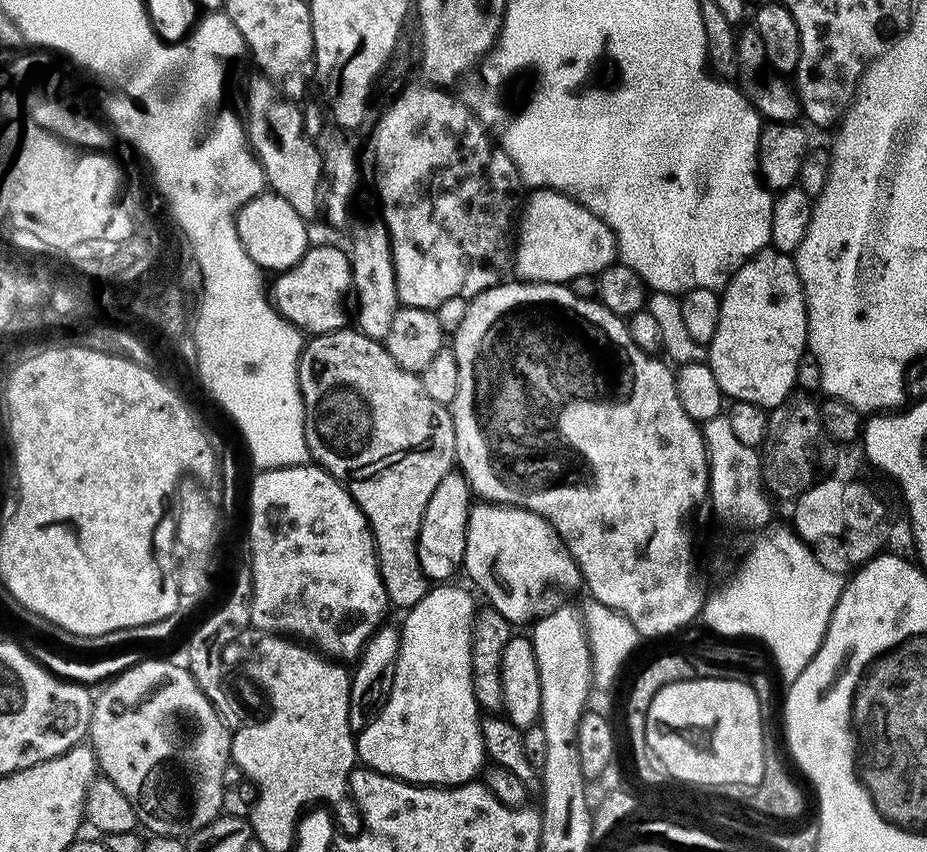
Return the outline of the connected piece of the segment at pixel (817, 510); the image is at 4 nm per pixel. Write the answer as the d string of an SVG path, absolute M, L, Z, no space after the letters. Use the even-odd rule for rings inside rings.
M830 477L812 484L793 501L794 512L790 521L793 531L808 544L844 535L849 560L857 564L867 563L883 549L881 546L888 532L888 508L883 498L868 485L858 480Z

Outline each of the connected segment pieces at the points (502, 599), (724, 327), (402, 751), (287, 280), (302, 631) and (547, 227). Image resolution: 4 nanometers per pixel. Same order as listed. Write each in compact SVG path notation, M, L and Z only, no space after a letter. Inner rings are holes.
M473 503L468 516L463 571L480 587L487 603L513 626L527 625L547 613L551 588L580 588L580 567L549 520L521 508Z
M769 246L763 252L750 257L733 274L731 280L724 285L720 296L718 330L714 330L714 338L706 347L707 366L713 371L725 397L733 401L754 402L771 410L793 395L797 387L799 359L808 348L808 318L803 282L799 280L796 263L789 253L777 252Z
M440 582L429 587L428 592L414 607L407 609L404 624L399 625L400 649L398 650L398 662L394 674L394 686L390 686L390 694L385 696L384 704L380 713L363 728L355 737L356 754L359 763L365 768L373 768L381 772L383 776L392 776L395 780L404 780L407 784L418 784L421 786L455 786L475 781L481 775L486 764L483 736L480 733L482 710L476 704L474 698L474 682L472 681L472 596L464 588L459 588L456 582Z
M320 244L317 246L309 247L308 255L304 257L303 260L300 261L299 264L296 265L294 268L288 269L287 272L279 273L275 277L276 280L276 292L274 288L274 304L275 307L281 312L281 314L286 317L286 319L291 323L295 324L297 328L303 330L305 333L308 334L323 334L325 332L337 332L342 327L345 327L349 323L348 320L348 300L350 304L350 297L353 295L354 292L354 283L353 283L353 273L352 273L352 262L347 251L344 252L340 248L331 248L328 244Z
M312 462L299 464L293 468L271 468L264 473L256 474L251 477L246 496L251 501L250 519L247 521L250 548L252 548L250 561L253 570L252 600L249 610L251 627L253 629L256 627L256 630L264 634L283 634L289 638L299 638L311 645L317 653L337 662L355 661L356 657L360 655L360 651L366 646L366 642L372 637L373 632L380 627L385 619L384 611L389 611L390 608L388 595L380 577L380 563L376 557L376 543L372 537L368 519L362 514L362 510L354 502L352 495L346 491L344 485L336 481L324 468Z
M537 188L531 193L533 196L523 201L522 207L518 213L518 231L514 236L514 272L516 272L521 281L531 282L533 284L568 284L572 280L578 278L579 275L597 275L607 270L610 265L617 263L618 253L616 251L616 236L610 230L610 226L606 226L606 222L602 222L602 218L598 218L592 211L580 203L578 200L572 199L571 196L557 192L554 188Z

